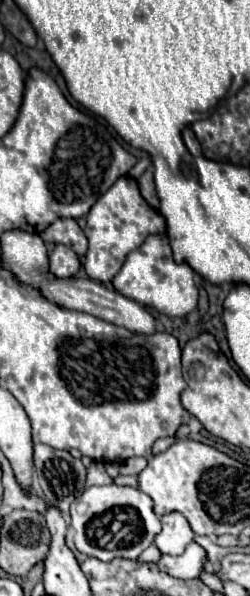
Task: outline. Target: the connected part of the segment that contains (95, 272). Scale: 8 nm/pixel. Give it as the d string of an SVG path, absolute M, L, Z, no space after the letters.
M121 176L91 206L87 214L85 236L89 238L89 250L87 250L87 260L85 260L85 272L89 274L89 278L109 286L113 276L121 270L125 256L131 250L137 250L143 244L143 238L147 234L161 234L161 232L165 232L163 216L143 200L143 196L139 194L137 180L133 180L131 176Z

